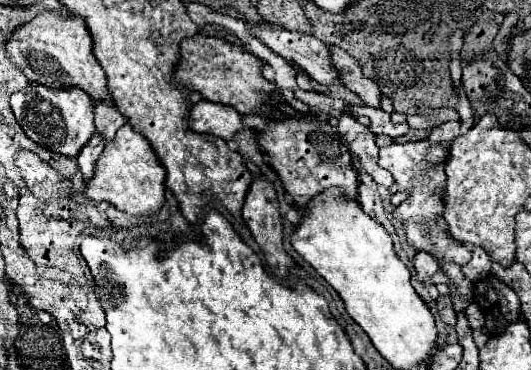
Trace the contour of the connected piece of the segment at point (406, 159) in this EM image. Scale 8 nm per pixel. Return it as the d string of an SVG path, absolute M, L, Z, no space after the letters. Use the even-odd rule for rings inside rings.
M445 122L429 134L429 138L419 140L419 142L409 142L409 144L391 144L387 148L379 150L379 166L387 168L393 178L395 186L389 188L391 194L401 192L401 190L411 190L411 196L401 202L395 208L395 218L403 220L407 226L407 242L415 250L427 250L431 252L439 262L457 262L457 264L467 264L471 260L471 250L455 240L449 240L445 232L435 224L435 216L443 212L443 202L433 194L435 188L445 186L445 160L449 146L455 136L461 134L461 122ZM429 230L429 236L427 236Z

